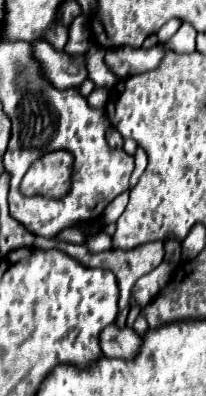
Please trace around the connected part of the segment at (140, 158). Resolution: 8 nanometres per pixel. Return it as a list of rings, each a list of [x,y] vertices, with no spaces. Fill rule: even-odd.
[[[138,147],[136,154],[134,154],[135,168],[130,178],[130,188],[135,186],[142,175],[142,172],[146,170],[146,152],[142,148]]]

